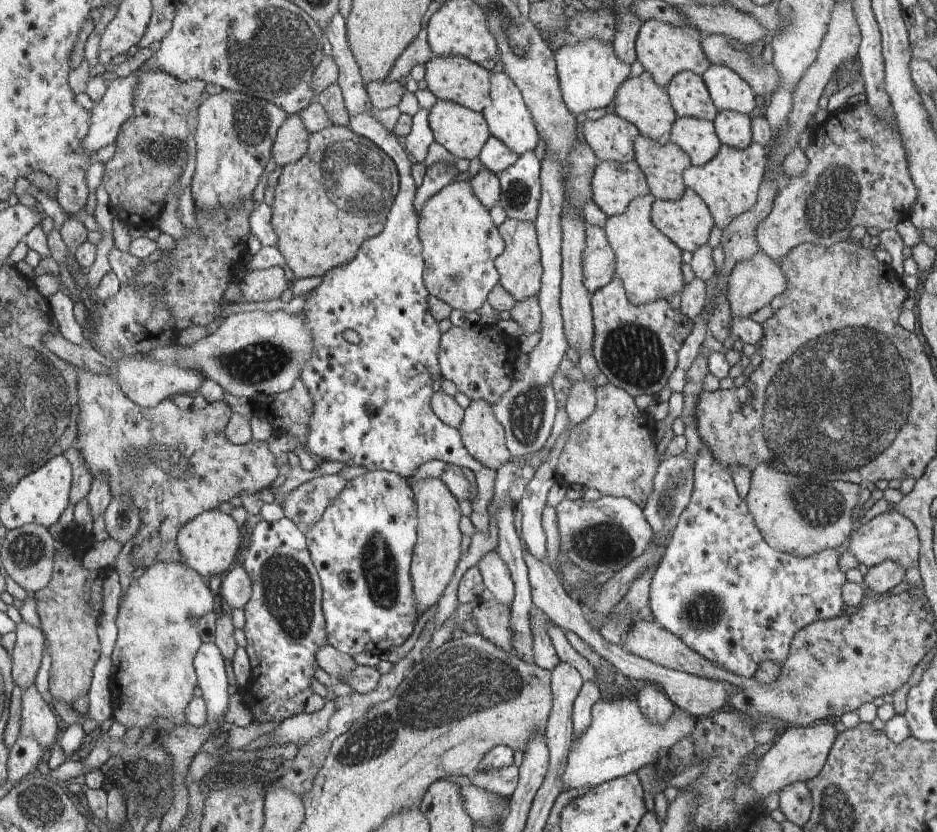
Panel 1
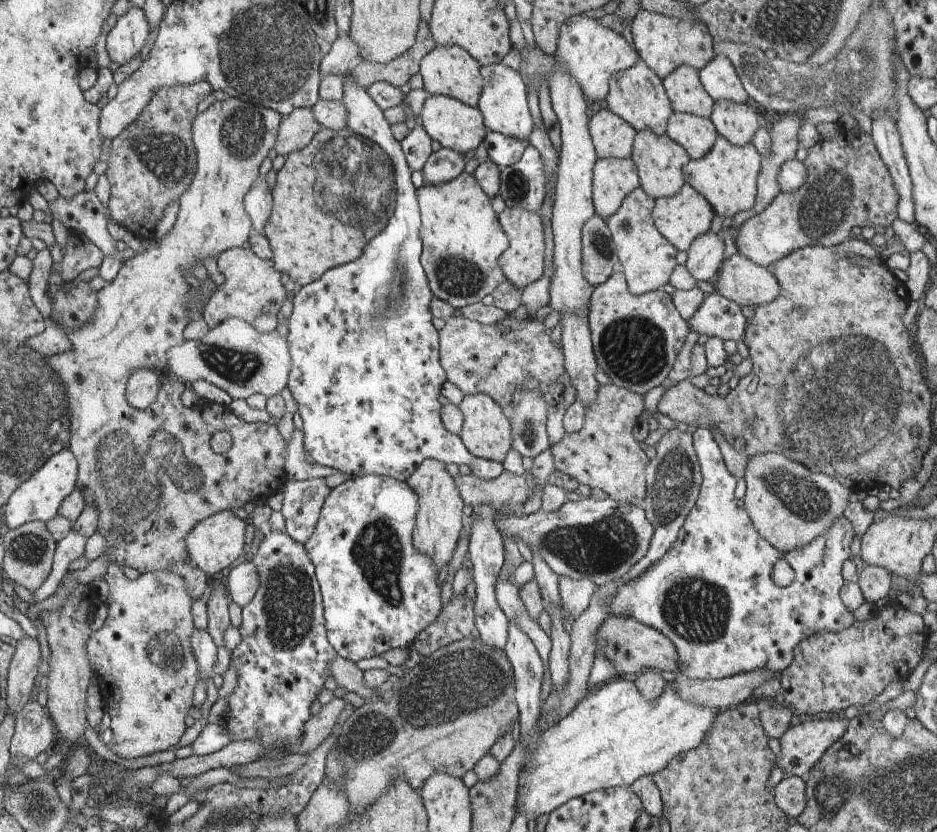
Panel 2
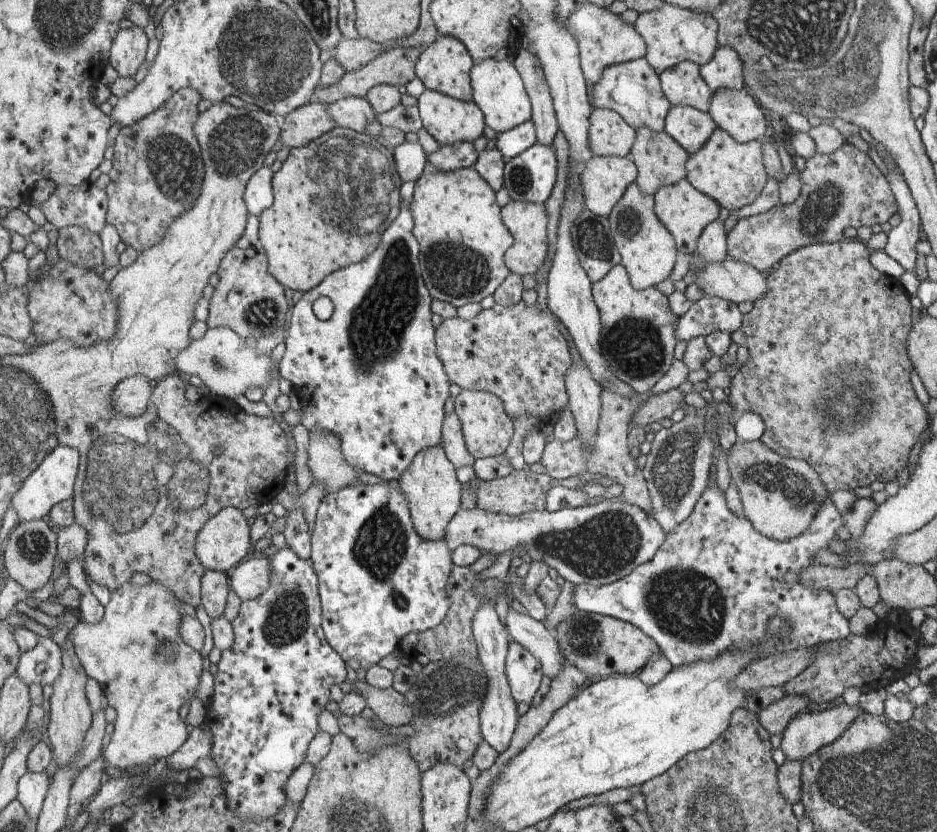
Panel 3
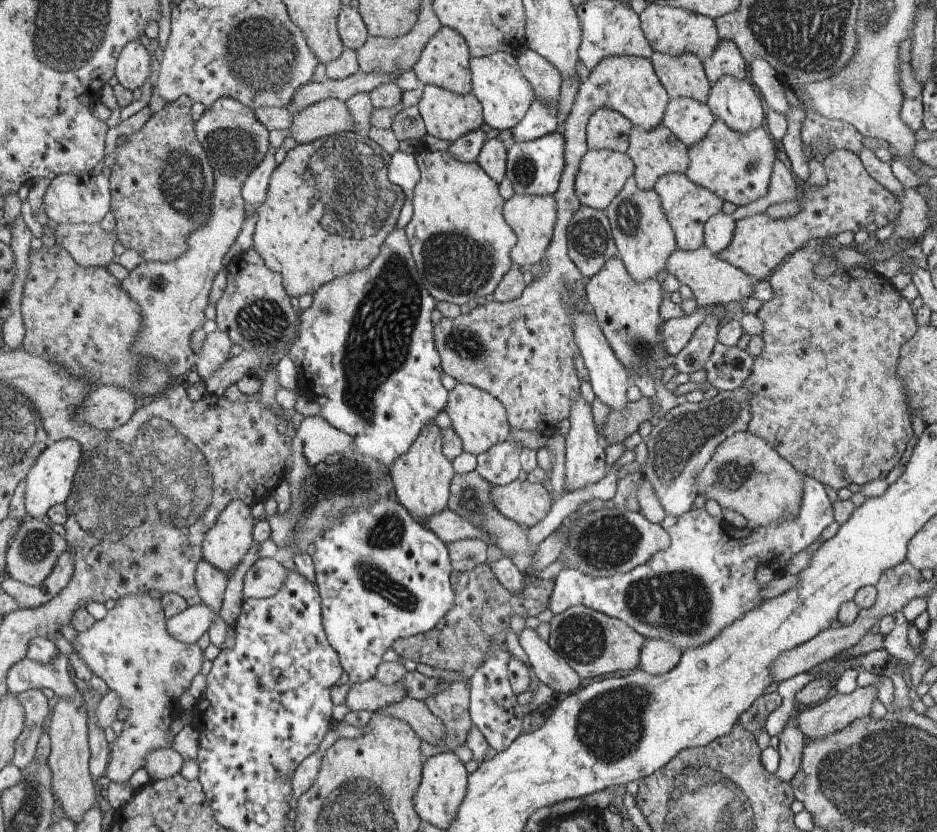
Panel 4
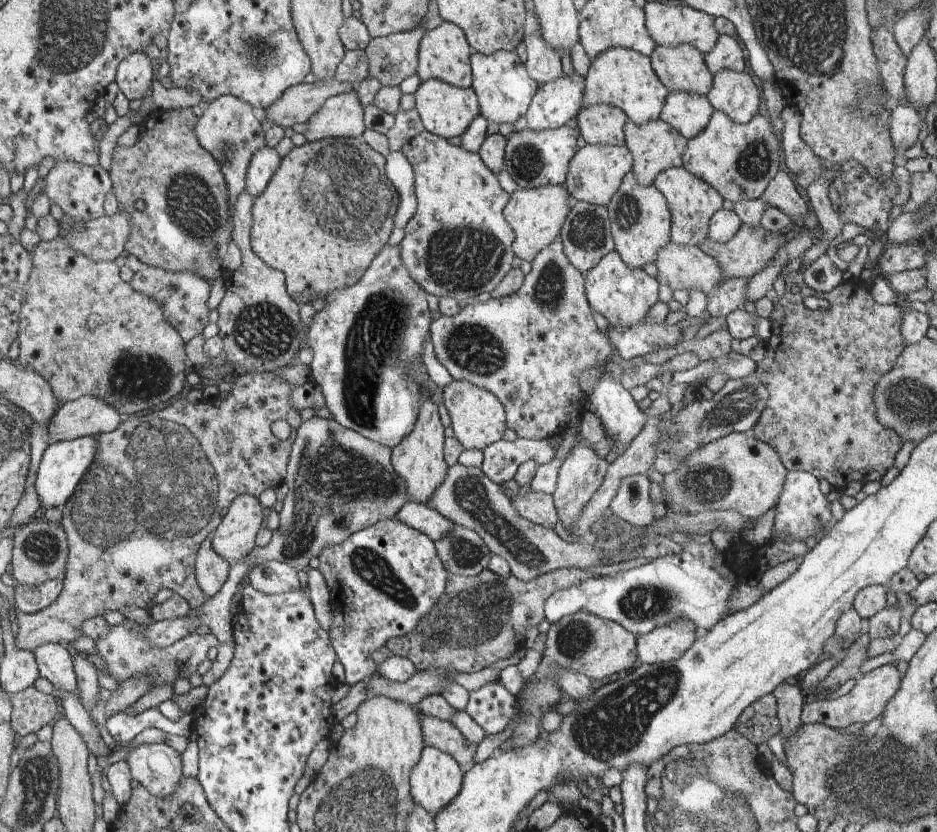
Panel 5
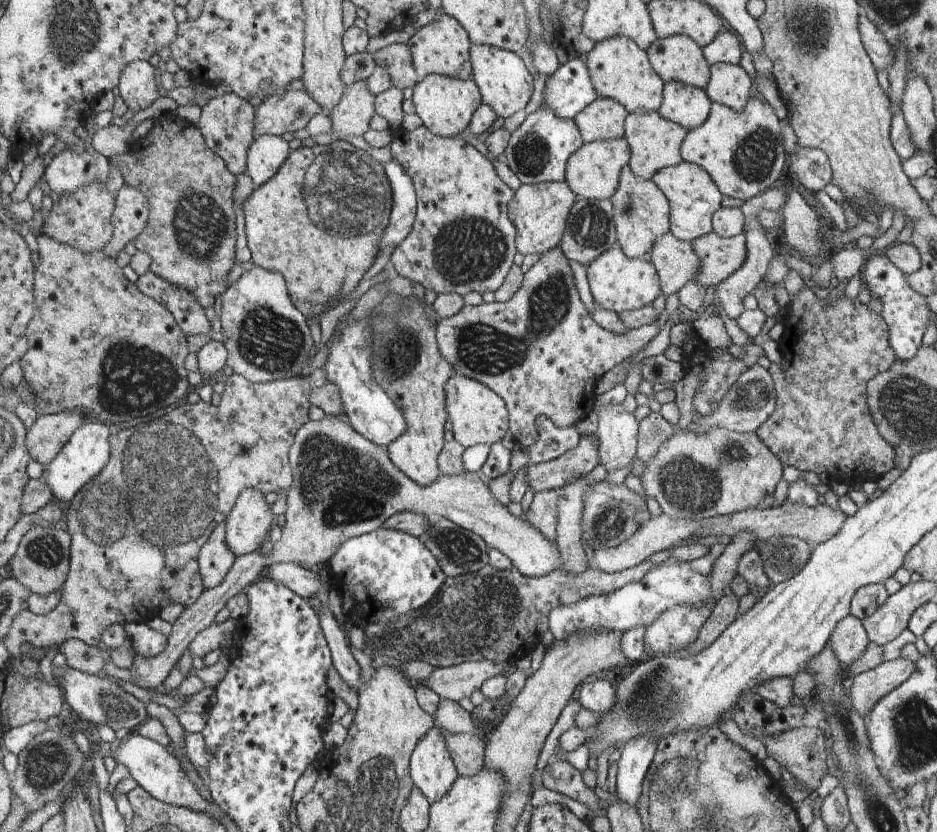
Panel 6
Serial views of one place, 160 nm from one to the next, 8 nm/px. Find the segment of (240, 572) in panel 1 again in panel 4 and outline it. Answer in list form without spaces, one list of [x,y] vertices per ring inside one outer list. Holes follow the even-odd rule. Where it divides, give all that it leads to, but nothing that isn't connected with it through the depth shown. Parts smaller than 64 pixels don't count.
[[[272,557],[257,559],[242,580],[243,596],[264,599],[272,597],[286,579],[287,570]]]

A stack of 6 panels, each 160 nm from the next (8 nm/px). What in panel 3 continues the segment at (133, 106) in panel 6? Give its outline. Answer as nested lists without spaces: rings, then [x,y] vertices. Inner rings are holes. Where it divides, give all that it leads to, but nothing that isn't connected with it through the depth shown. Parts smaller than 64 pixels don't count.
[[[137,25],[133,28],[119,30],[110,46],[110,61],[108,62],[121,78],[133,78],[135,70],[143,62],[147,38],[143,28]]]

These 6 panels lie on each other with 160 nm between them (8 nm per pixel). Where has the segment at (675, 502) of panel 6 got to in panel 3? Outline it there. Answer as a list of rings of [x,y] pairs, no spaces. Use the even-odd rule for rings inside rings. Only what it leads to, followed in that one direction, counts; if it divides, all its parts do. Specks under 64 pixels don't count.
[[[736,439],[724,453],[729,482],[738,492],[744,517],[768,539],[781,542],[801,534],[816,508],[829,497],[829,492],[806,462],[783,457],[767,448],[760,439],[749,442]]]

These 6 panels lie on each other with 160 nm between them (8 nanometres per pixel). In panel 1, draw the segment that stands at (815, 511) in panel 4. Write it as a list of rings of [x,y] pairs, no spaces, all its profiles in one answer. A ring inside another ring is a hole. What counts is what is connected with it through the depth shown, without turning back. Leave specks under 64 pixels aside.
[[[701,443],[699,450],[697,451],[694,464],[693,464],[693,476],[692,476],[692,493],[690,494],[689,502],[687,506],[681,511],[678,516],[675,528],[672,530],[665,548],[663,548],[663,554],[655,566],[653,576],[650,578],[650,585],[648,588],[647,604],[649,610],[653,615],[653,620],[659,623],[663,628],[670,631],[677,638],[682,639],[683,644],[690,648],[693,652],[699,654],[713,663],[715,666],[721,667],[723,670],[737,675],[744,679],[750,679],[754,676],[757,667],[763,661],[771,661],[781,666],[784,660],[789,654],[790,642],[795,633],[806,627],[808,624],[817,621],[824,621],[835,617],[843,616],[843,604],[842,596],[840,593],[842,584],[846,581],[845,572],[841,570],[838,560],[840,556],[837,556],[837,550],[834,547],[824,547],[820,551],[815,551],[813,554],[797,557],[797,574],[795,572],[787,572],[787,566],[783,566],[783,570],[779,572],[779,568],[771,568],[771,566],[743,566],[743,568],[737,568],[733,566],[729,560],[731,560],[731,546],[739,544],[743,548],[749,548],[745,544],[759,544],[761,542],[761,535],[754,525],[753,519],[747,510],[747,505],[744,499],[739,498],[737,494],[734,482],[730,477],[729,470],[725,468],[720,462],[715,460],[712,452],[708,449],[705,443]]]

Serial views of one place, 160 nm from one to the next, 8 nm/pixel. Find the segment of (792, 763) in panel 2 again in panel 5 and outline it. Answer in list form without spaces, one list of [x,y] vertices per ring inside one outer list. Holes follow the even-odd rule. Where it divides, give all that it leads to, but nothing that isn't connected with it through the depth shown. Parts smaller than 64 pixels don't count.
[[[886,663],[869,672],[859,674],[855,677],[853,687],[845,695],[828,700],[809,700],[802,704],[800,722],[803,725],[808,724],[824,724],[832,729],[840,729],[855,724],[855,722],[863,722],[864,724],[877,718],[886,702],[895,694],[900,684],[899,672],[893,663]]]

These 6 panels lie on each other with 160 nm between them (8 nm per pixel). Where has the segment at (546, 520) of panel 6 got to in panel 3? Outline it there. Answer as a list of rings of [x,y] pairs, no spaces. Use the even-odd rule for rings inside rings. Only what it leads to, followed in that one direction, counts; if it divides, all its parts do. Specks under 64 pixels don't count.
[[[512,470],[507,476],[490,481],[481,481],[474,478],[469,482],[470,491],[474,492],[477,508],[490,513],[518,517],[519,515],[545,510],[546,492],[551,488],[551,477],[545,473],[532,473],[531,471]]]

